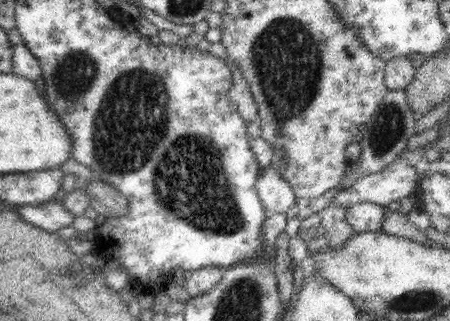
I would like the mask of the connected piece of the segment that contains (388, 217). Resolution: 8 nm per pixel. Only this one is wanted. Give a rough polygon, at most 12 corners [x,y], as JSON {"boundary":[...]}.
{"boundary":[[383,208],[378,232],[407,238],[424,246],[433,243],[410,223],[408,213]]}

